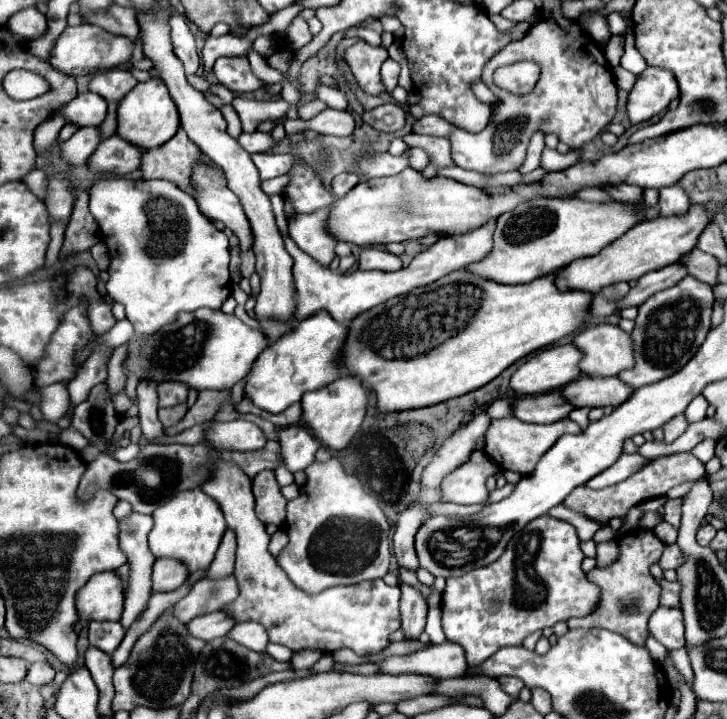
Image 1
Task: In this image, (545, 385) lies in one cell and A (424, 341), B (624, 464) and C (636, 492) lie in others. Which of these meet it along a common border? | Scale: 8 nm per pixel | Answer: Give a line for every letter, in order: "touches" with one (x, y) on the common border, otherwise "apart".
A: touches (545, 346)
B: apart
C: apart

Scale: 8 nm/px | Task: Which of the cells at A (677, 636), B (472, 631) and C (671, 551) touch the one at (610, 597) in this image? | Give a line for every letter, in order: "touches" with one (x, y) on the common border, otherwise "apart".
A: touches (649, 618)
B: touches (598, 601)
C: touches (661, 554)

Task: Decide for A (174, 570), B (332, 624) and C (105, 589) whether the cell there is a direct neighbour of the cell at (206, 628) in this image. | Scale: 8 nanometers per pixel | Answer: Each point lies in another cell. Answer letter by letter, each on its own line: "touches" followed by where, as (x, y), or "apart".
A: apart
B: touches (229, 615)
C: apart

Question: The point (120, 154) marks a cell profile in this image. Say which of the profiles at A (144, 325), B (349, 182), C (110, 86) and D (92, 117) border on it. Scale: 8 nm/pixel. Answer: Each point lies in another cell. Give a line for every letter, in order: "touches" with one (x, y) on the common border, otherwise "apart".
A: touches (113, 174)
B: apart
C: apart
D: apart

